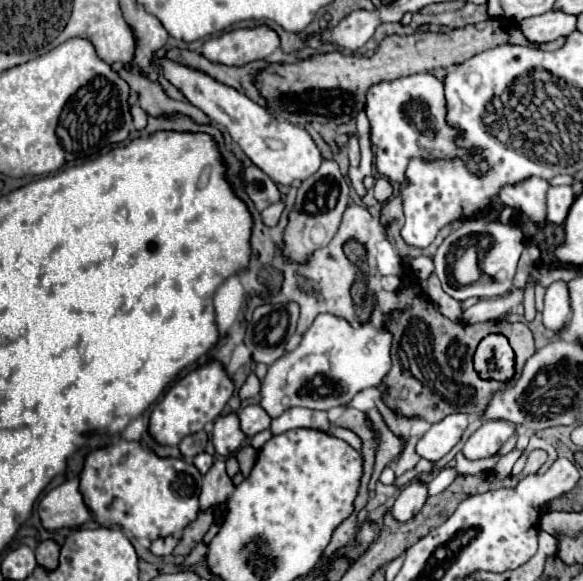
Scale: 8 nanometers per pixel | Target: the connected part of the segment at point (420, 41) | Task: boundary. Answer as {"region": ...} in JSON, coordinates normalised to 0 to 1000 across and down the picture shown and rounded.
{"region":[[[837,33],[830,40],[799,43],[796,50],[772,50],[772,53],[720,53],[700,64],[669,60],[662,64],[645,91],[638,98],[621,95],[587,95],[580,88],[566,88],[556,95],[542,95],[511,108],[467,108],[446,126],[446,160],[470,188],[470,198],[484,208],[497,212],[573,212],[587,215],[607,205],[628,177],[628,157],[652,143],[652,139],[672,139],[683,133],[727,126],[748,115],[772,119],[775,112],[796,108],[796,102],[806,102],[810,95],[868,77],[909,77],[919,84],[947,88],[971,74],[967,64],[947,71],[947,74],[909,74],[899,57],[892,53],[889,40],[878,40],[878,33]]]}

